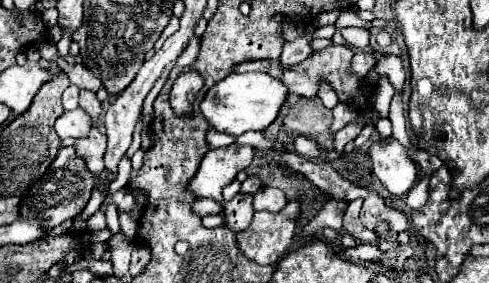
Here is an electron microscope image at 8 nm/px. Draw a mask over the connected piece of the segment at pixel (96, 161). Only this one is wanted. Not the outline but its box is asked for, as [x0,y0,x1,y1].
[75,127,105,175]

